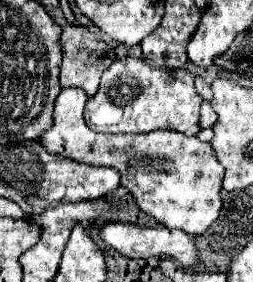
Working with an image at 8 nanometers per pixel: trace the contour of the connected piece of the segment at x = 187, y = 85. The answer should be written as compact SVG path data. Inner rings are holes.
M117 59L101 77L101 85L85 105L85 123L99 133L149 133L153 129L175 129L183 135L199 131L201 97L193 85L193 73L185 67L155 71L145 59Z

